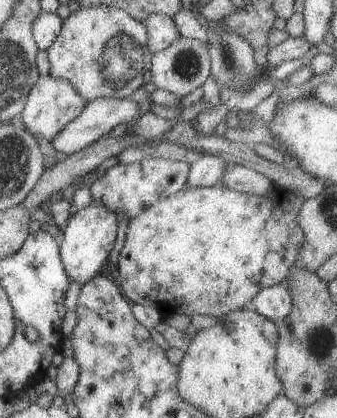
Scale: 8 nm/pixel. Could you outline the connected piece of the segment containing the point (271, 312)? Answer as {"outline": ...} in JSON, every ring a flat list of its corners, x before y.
{"outline":[[285,281,261,289,250,300,248,307,266,319,283,320,291,311,291,295]]}

